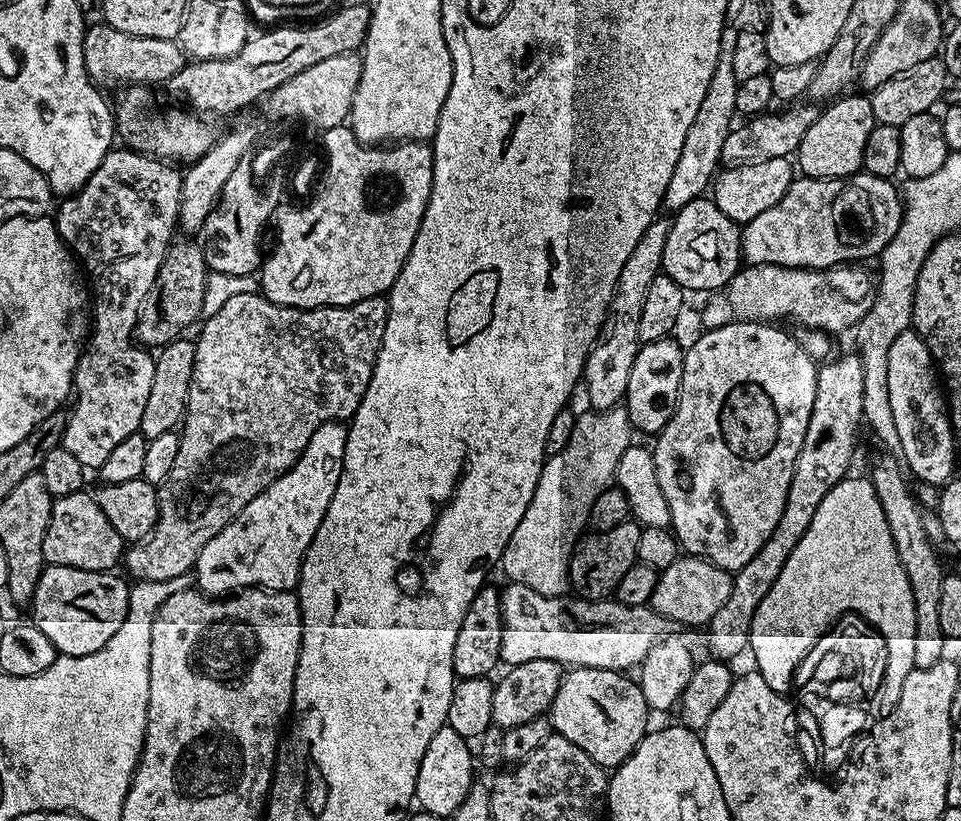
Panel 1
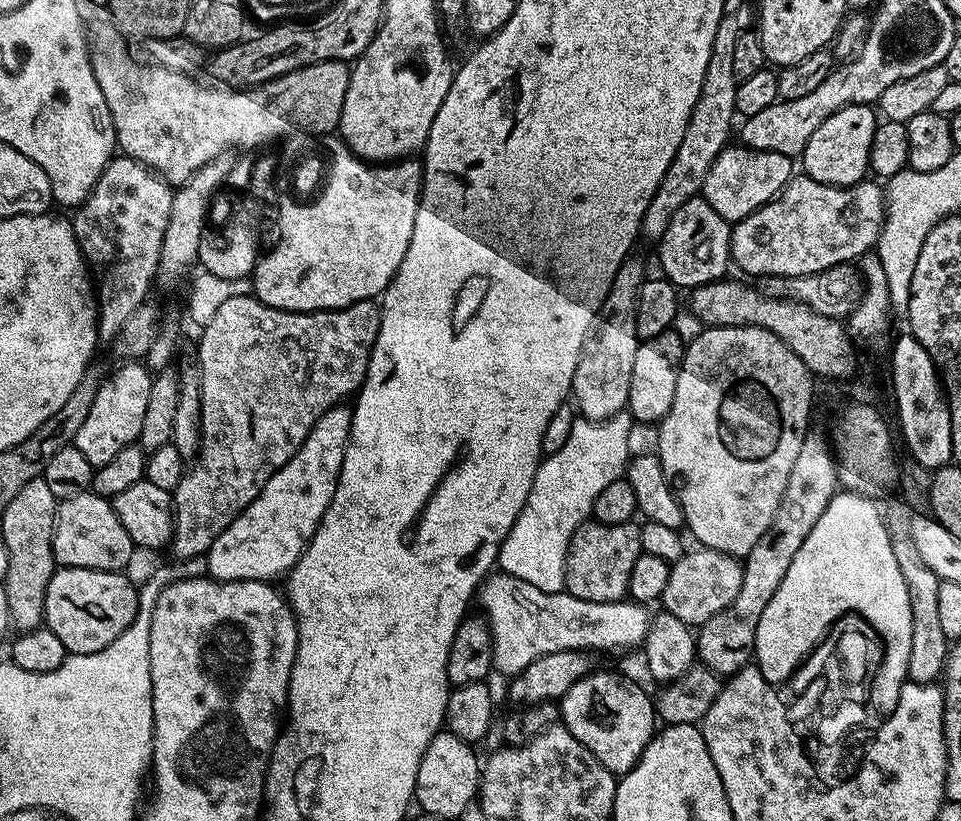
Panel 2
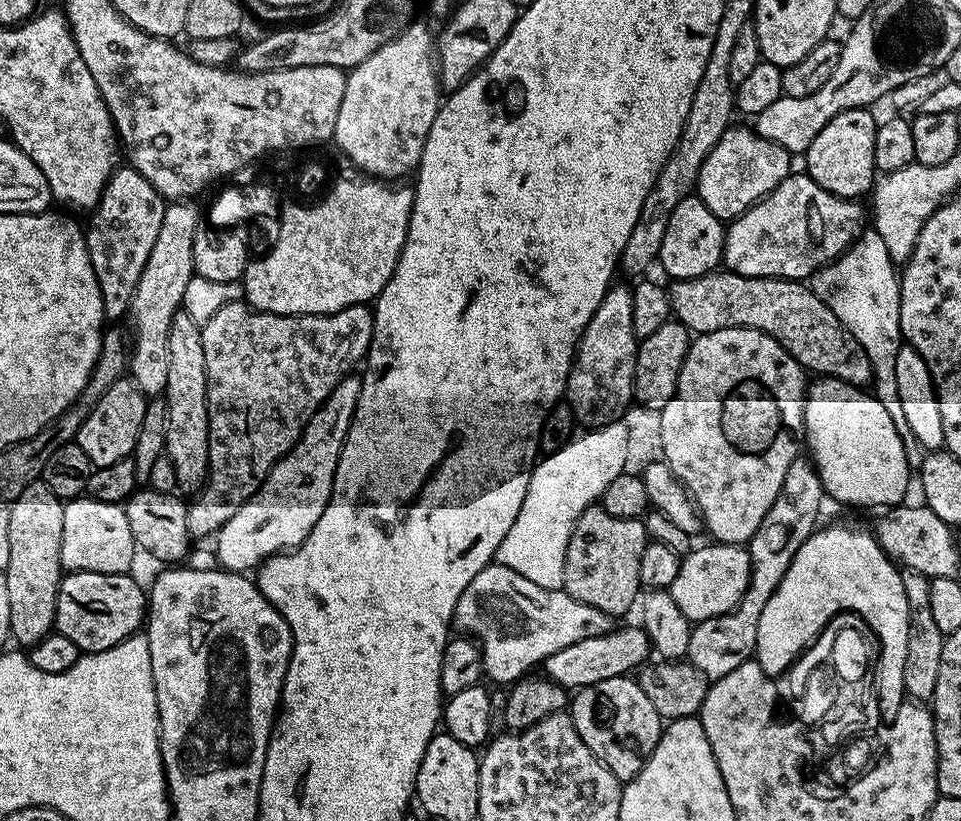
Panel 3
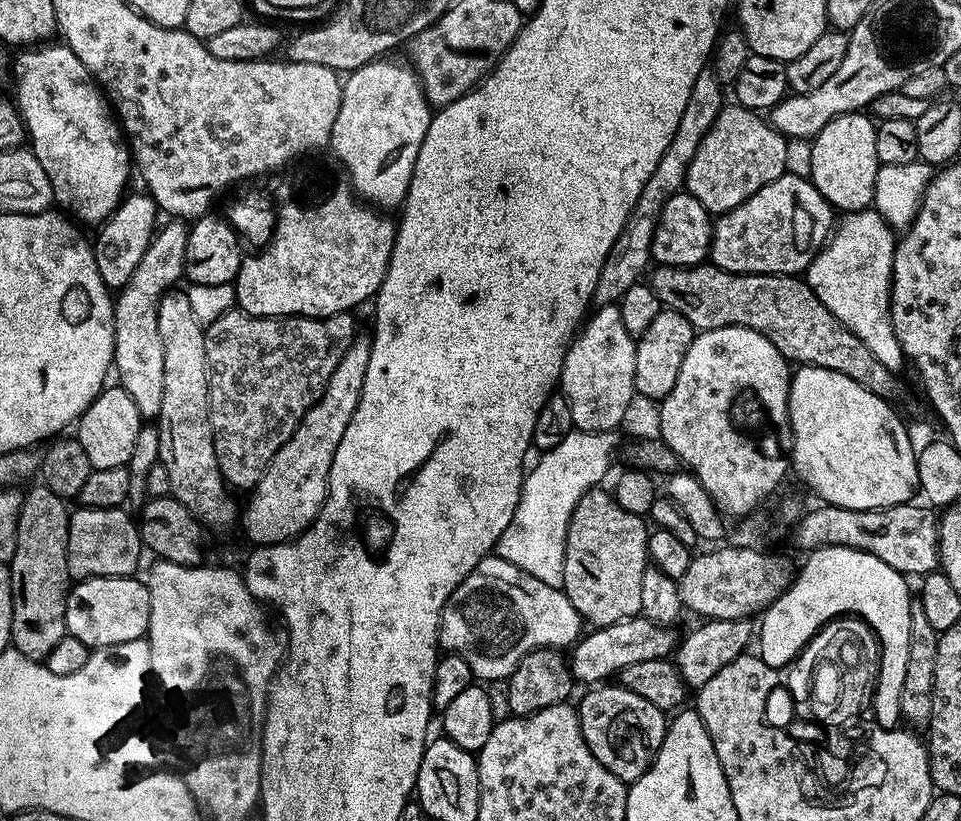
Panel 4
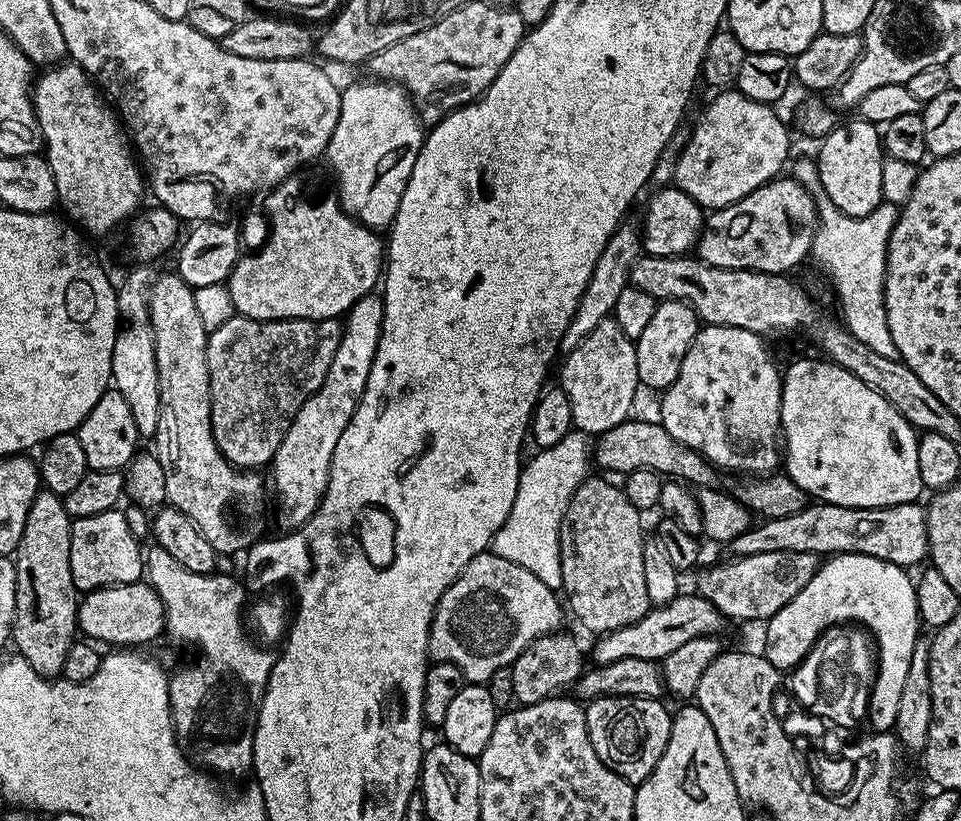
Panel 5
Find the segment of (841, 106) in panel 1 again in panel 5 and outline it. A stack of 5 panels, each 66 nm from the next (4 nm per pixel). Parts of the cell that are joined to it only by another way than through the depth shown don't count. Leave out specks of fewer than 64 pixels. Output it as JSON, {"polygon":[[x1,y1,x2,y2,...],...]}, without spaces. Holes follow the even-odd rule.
{"polygon":[[853,118,837,123,836,127,819,141,820,153,815,153,817,172,830,201,847,215,870,214,884,200,882,174,886,153,882,132,868,120]]}

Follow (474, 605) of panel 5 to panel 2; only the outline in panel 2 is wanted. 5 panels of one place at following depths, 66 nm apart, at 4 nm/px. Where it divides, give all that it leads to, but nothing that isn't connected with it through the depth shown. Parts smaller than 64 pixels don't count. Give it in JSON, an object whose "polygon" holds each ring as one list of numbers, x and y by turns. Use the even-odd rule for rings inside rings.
{"polygon":[[497,571,489,575,478,589,479,611,488,622,492,631,492,662,497,673,505,672,511,678,519,674,534,658,542,654,555,652,587,650,596,652,620,652,623,648,639,649,648,633,650,612,647,607,635,602,590,602,577,596,568,595,567,591,547,592,538,590,538,586,530,586,530,582,522,582,522,578,514,578,510,574]]}

